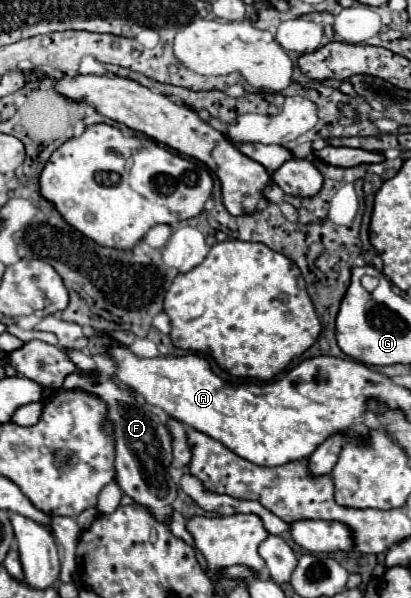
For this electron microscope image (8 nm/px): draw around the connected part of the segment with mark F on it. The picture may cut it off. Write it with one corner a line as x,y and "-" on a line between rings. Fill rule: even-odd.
71,372
65,382
65,390
83,390
107,404
107,422
113,426
113,440
115,440
115,482
121,490
131,496
137,504
149,508
157,520
169,522
171,520
171,504
177,498
177,486
167,474
171,464
171,434
167,426
161,422
157,414
153,414
149,404
141,404
129,388
119,388
113,382
113,376
101,372

